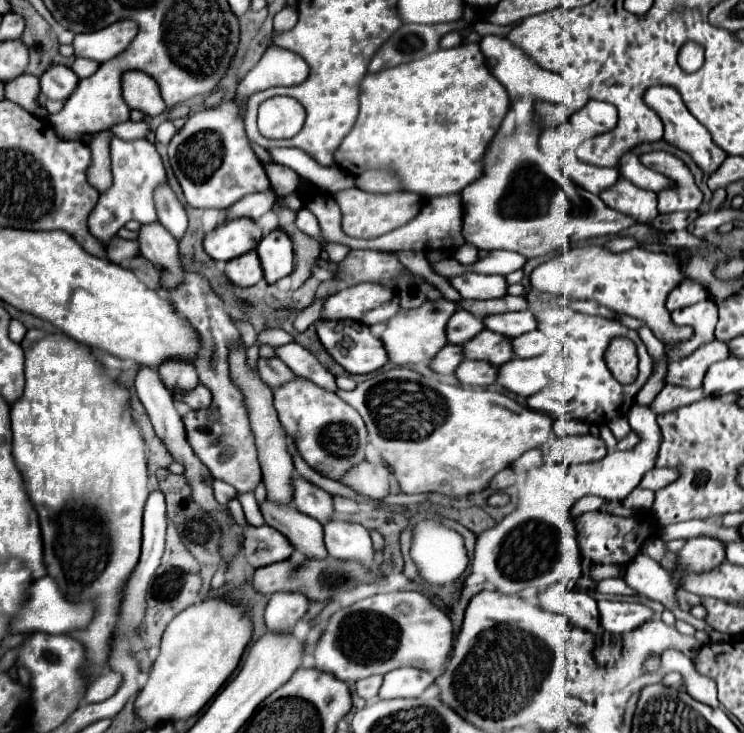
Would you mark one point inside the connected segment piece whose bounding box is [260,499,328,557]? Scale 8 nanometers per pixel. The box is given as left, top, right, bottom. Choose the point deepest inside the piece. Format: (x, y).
(305, 533)

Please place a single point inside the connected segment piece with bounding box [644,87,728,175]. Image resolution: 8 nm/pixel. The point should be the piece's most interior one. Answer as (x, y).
(681, 130)

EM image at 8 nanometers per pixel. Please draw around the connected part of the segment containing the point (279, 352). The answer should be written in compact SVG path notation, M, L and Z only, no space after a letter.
M288 343L288 345L282 345L282 347L274 347L276 351L276 357L282 359L296 377L306 377L310 381L314 381L316 385L328 389L328 391L336 391L336 381L334 381L334 375L330 375L320 363L318 359L306 351L302 345L298 343Z

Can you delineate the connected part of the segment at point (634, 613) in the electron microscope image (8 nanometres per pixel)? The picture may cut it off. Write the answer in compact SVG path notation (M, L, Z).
M600 601L598 613L600 613L600 627L610 633L632 631L654 617L652 609L648 609L646 605L626 601Z

